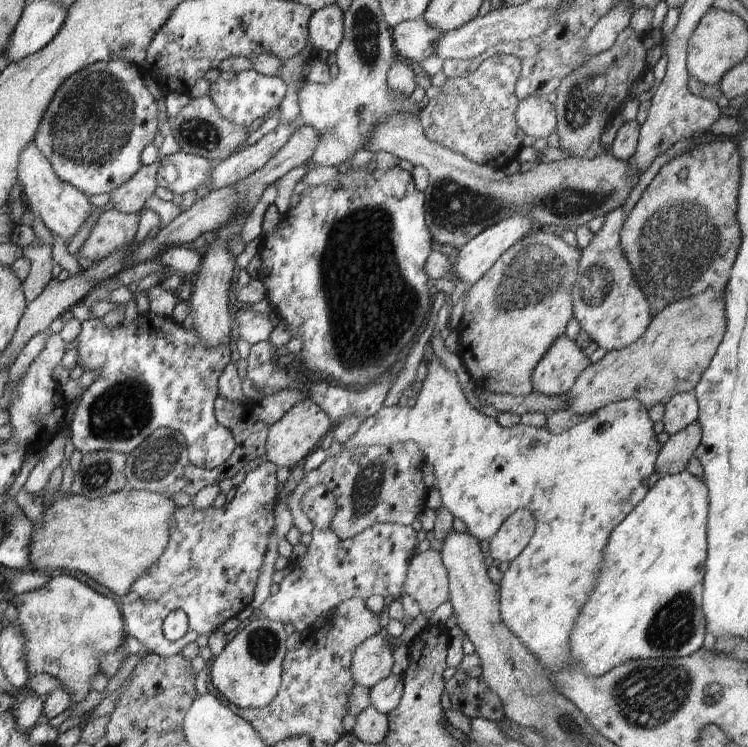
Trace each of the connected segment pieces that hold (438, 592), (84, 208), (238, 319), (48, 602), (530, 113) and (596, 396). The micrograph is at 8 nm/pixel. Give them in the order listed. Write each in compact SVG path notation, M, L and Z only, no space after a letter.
M428 549L410 560L404 594L414 598L423 614L431 614L449 600L449 578L440 551Z
M30 142L18 160L18 181L22 185L22 198L28 209L31 209L37 216L42 218L42 222L50 232L54 232L62 239L72 238L76 236L76 232L80 230L80 226L86 222L86 218L90 216L90 212L94 206L90 204L85 194L82 194L77 188L71 184L62 182L56 173L52 170L50 162L46 160L46 156L36 148L34 142Z
M253 306L244 307L234 318L234 323L235 326L238 326L241 342L251 346L268 340L276 328L273 317L255 311Z
M59 575L51 577L40 590L24 592L15 595L11 601L16 608L16 624L20 624L22 634L26 638L26 668L30 676L47 673L64 685L64 690L70 696L70 706L50 719L50 726L58 728L62 722L72 715L73 708L81 703L94 688L91 681L95 674L101 671L99 658L105 654L123 652L123 644L126 638L124 620L121 609L114 600L93 590L90 586L82 583L72 576Z
M538 96L519 100L514 120L522 132L535 140L546 139L557 130L558 126L555 105L546 98Z
M708 288L698 296L682 298L674 304L667 304L660 313L653 316L642 338L622 350L607 351L602 360L590 363L590 366L580 373L574 386L566 392L568 398L566 409L578 415L594 414L607 404L624 399L638 400L648 412L658 403L668 404L676 394L690 392L696 388L702 373L714 358L725 330L724 297L723 294L718 296L714 288Z

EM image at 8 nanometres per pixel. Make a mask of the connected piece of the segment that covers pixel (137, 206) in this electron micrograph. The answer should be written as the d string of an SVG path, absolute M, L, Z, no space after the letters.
M159 159L152 164L142 166L128 182L109 193L110 202L114 203L114 210L140 214L145 209L146 200L156 190L155 178L159 166Z

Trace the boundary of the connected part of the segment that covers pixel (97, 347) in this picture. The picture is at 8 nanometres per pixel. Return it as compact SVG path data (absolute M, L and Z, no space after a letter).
M148 311L138 315L130 325L125 326L124 324L120 324L120 326L116 328L108 328L105 326L104 322L102 322L102 319L95 317L85 320L81 323L78 338L76 338L68 348L69 347L74 347L78 350L78 366L81 366L85 371L94 369L100 372L97 380L92 382L87 390L84 390L82 396L78 398L78 406L74 412L73 420L69 424L69 429L71 431L70 436L75 450L79 450L83 455L98 451L118 452L127 455L135 448L138 448L138 446L140 446L140 444L142 444L142 442L157 428L171 428L182 433L182 436L186 440L185 448L187 457L192 464L198 465L201 469L217 469L218 466L222 466L222 464L230 458L235 447L235 440L227 428L218 424L215 404L216 397L218 396L218 380L222 371L226 368L226 364L230 361L230 354L232 354L228 343L222 344L222 346L218 346L218 348L206 348L206 344L202 344L202 340L198 338L198 332L196 332L195 329L186 329L182 325L176 324L176 322L171 319L156 316L156 314Z

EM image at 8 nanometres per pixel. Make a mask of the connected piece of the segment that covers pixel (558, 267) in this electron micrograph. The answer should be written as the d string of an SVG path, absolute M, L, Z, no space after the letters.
M537 228L503 252L476 284L467 287L463 317L454 329L460 336L458 356L475 385L492 394L526 396L534 392L532 370L550 344L565 334L574 316L570 292L580 252L550 228Z

